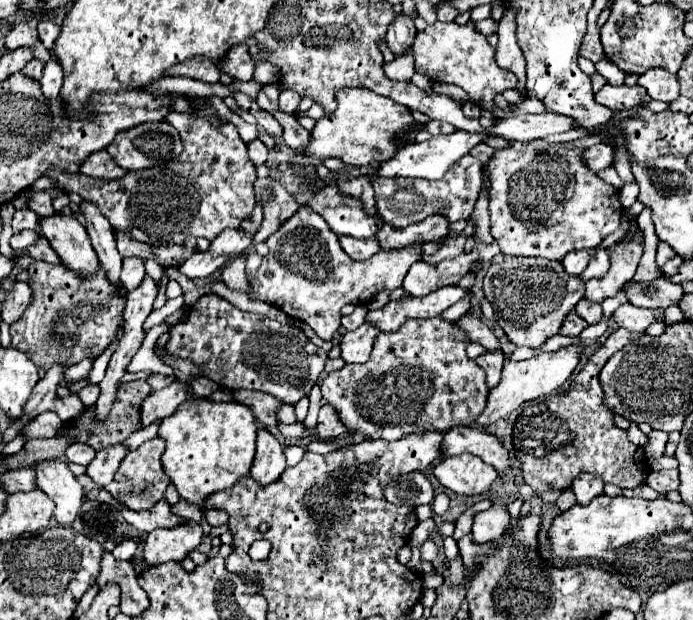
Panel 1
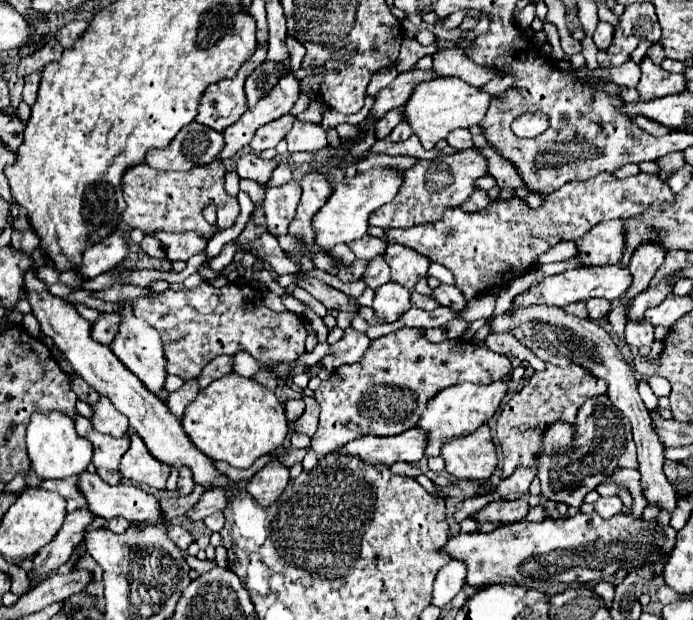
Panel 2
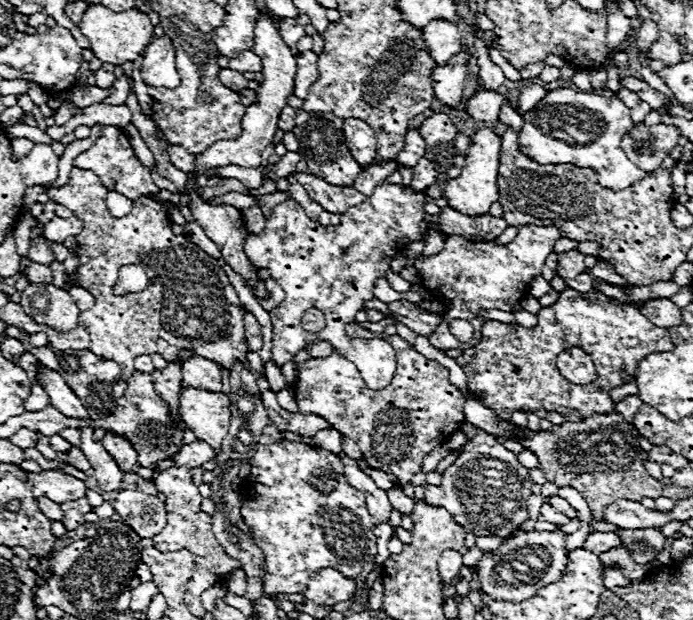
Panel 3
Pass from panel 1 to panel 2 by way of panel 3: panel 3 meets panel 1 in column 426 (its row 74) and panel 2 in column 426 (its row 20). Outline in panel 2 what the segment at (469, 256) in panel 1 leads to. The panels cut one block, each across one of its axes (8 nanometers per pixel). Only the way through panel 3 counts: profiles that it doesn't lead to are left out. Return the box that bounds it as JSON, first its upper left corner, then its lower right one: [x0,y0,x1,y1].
[384,244,430,290]

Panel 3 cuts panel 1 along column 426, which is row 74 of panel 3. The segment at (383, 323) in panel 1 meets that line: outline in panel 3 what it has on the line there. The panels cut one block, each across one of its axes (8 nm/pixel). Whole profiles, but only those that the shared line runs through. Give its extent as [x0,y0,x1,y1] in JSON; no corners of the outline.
[294,52,318,98]

